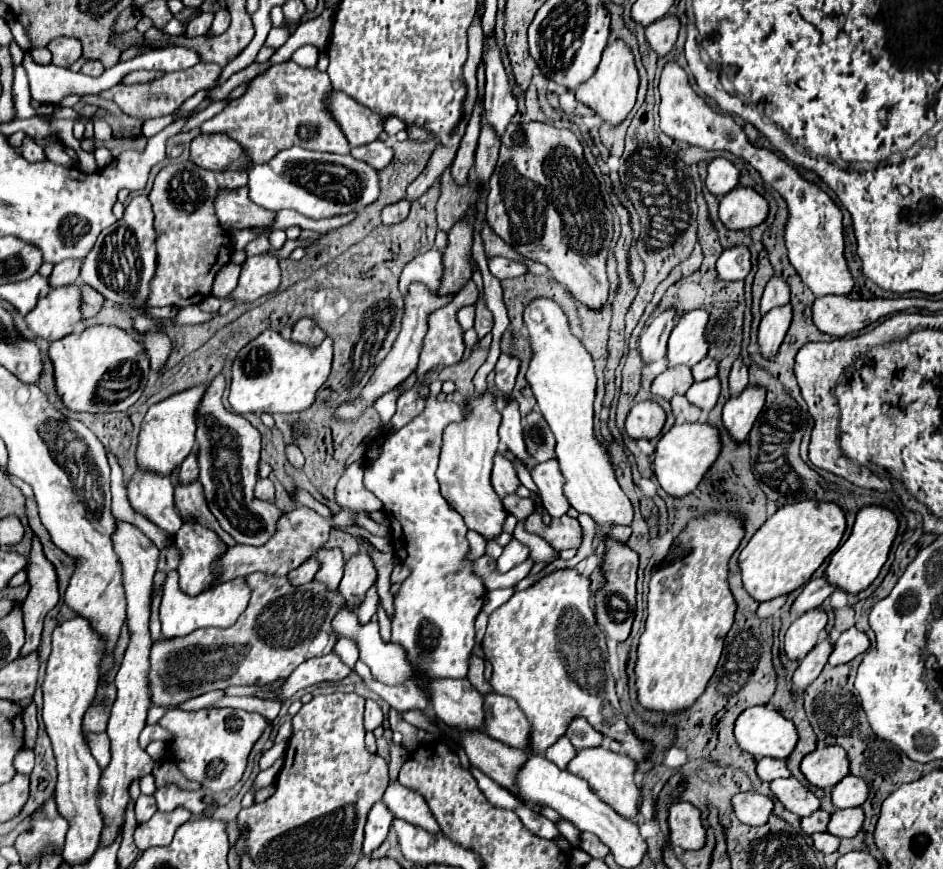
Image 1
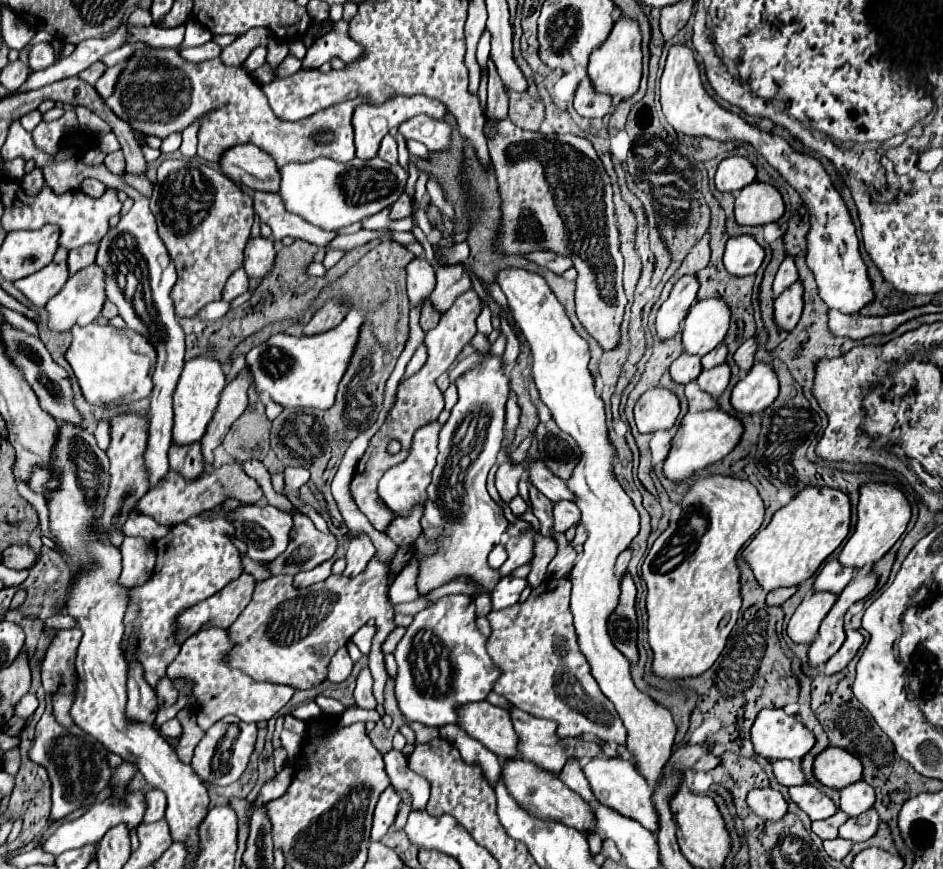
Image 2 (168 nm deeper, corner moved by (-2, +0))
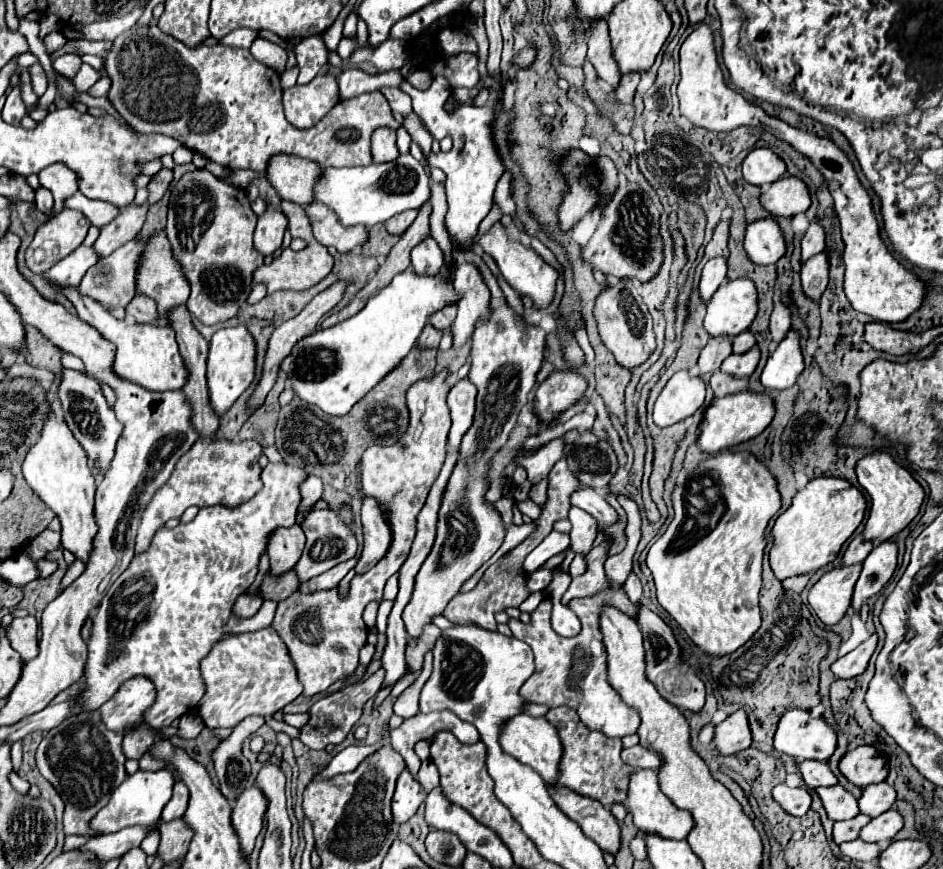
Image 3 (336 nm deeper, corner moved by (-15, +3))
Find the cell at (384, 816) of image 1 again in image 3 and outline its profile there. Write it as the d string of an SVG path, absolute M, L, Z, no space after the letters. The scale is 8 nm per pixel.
M403 770L397 780L397 790L393 796L393 822L399 826L407 822L419 808L419 804L427 798L427 792L419 784L415 776L411 776L409 770Z

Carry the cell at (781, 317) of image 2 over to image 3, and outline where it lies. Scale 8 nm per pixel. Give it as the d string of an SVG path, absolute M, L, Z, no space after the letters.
M825 248L823 252L811 256L809 262L803 262L801 284L811 300L819 300L819 296L827 288L827 282L829 282L829 262L827 262L827 248Z

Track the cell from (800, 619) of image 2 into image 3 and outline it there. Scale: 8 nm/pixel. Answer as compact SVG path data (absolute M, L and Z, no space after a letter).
M861 564L837 566L825 572L809 592L813 612L825 624L837 624L851 606L851 594L859 578Z

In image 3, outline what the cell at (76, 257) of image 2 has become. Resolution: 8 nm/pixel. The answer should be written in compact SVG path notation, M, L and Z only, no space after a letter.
M149 204L127 206L123 210L119 210L117 218L101 228L101 234L99 234L97 242L95 242L95 250L101 256L109 256L119 246L123 246L125 242L135 238L141 232L143 224L145 224L147 210L149 210Z

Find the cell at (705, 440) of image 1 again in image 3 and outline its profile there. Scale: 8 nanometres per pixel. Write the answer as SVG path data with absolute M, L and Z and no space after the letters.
M743 390L737 394L715 398L713 404L707 408L705 418L701 422L701 436L697 444L703 452L709 452L709 454L729 450L741 442L747 442L759 436L759 432L763 432L771 424L773 416L775 416L775 404L773 404L773 398L767 394Z

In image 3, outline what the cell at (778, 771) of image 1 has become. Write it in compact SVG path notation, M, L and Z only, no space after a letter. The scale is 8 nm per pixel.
M805 760L799 764L803 780L809 788L819 788L819 786L835 786L837 784L837 776L829 770L829 766L825 762L817 762L817 760Z

